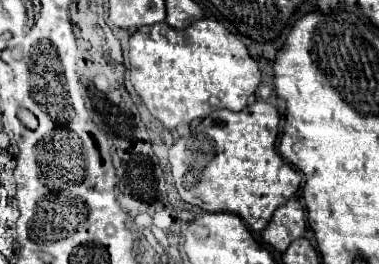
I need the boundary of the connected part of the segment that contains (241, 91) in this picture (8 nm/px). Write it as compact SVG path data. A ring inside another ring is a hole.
M203 18L185 30L173 30L165 22L141 26L129 44L135 92L169 130L201 120L219 108L243 110L261 80L259 66L249 56L247 46L217 20Z

